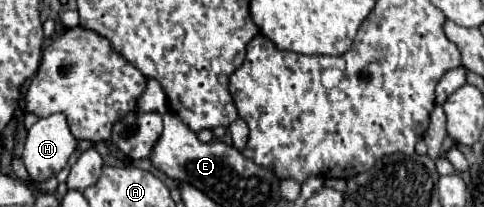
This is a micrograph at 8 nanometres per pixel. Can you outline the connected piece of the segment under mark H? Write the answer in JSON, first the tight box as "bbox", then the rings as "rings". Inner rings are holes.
{"bbox":[23,115,77,183],"rings":[[[49,115],[39,119],[27,133],[23,163],[33,183],[43,183],[57,175],[75,151],[77,141],[67,127],[65,115]]]}

